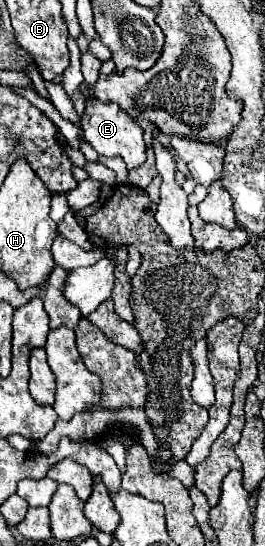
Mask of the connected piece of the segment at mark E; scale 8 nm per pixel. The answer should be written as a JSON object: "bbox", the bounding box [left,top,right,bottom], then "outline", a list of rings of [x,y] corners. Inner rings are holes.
{"bbox":[81,99,145,169],"outline":[[[87,99],[87,107],[81,115],[81,129],[83,129],[83,137],[87,143],[93,145],[93,149],[99,153],[99,155],[105,155],[105,157],[115,157],[115,155],[121,155],[123,161],[127,163],[127,169],[133,169],[137,165],[141,165],[145,161],[145,143],[143,143],[143,129],[117,105],[117,103],[99,103],[99,99]]]}

